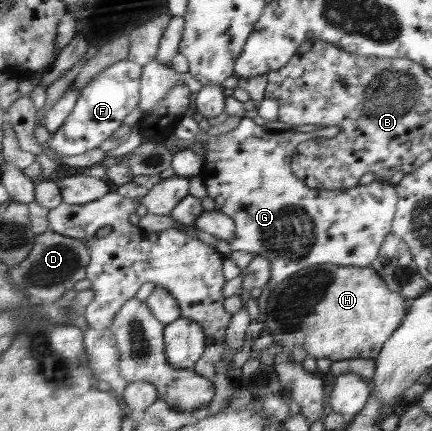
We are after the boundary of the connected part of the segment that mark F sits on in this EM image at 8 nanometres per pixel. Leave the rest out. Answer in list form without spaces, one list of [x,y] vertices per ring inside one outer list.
[[[130,59],[106,69],[101,75],[94,77],[92,83],[83,89],[82,97],[72,115],[68,117],[66,125],[56,132],[48,133],[46,127],[38,126],[34,135],[36,140],[41,145],[47,143],[52,152],[62,156],[82,155],[102,147],[102,143],[108,141],[122,127],[124,119],[141,105],[144,70],[144,66]]]

